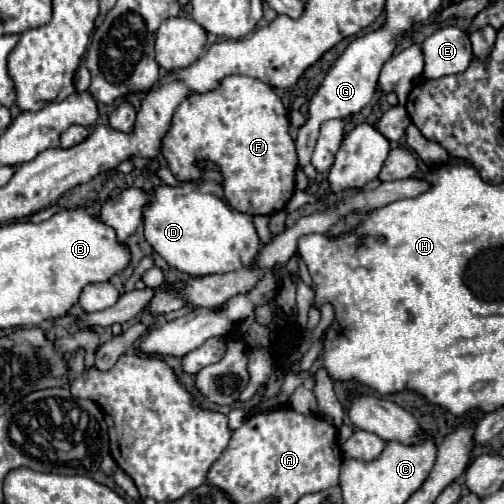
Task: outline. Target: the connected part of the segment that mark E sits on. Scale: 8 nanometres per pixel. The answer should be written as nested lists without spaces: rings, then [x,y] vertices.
[[[454,25],[440,27],[432,37],[428,37],[422,43],[422,51],[426,61],[424,65],[426,79],[462,73],[474,59],[466,33]]]

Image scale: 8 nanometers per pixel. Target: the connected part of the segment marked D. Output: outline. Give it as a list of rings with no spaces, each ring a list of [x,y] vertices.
[[[206,165],[206,175],[200,179],[202,183],[182,183],[178,187],[156,187],[154,201],[144,207],[144,235],[152,249],[164,257],[164,261],[192,277],[216,275],[226,271],[238,271],[240,267],[250,267],[254,263],[254,255],[260,251],[260,239],[254,227],[254,219],[250,215],[234,211],[222,197],[222,189],[218,185],[220,173],[214,165]]]

